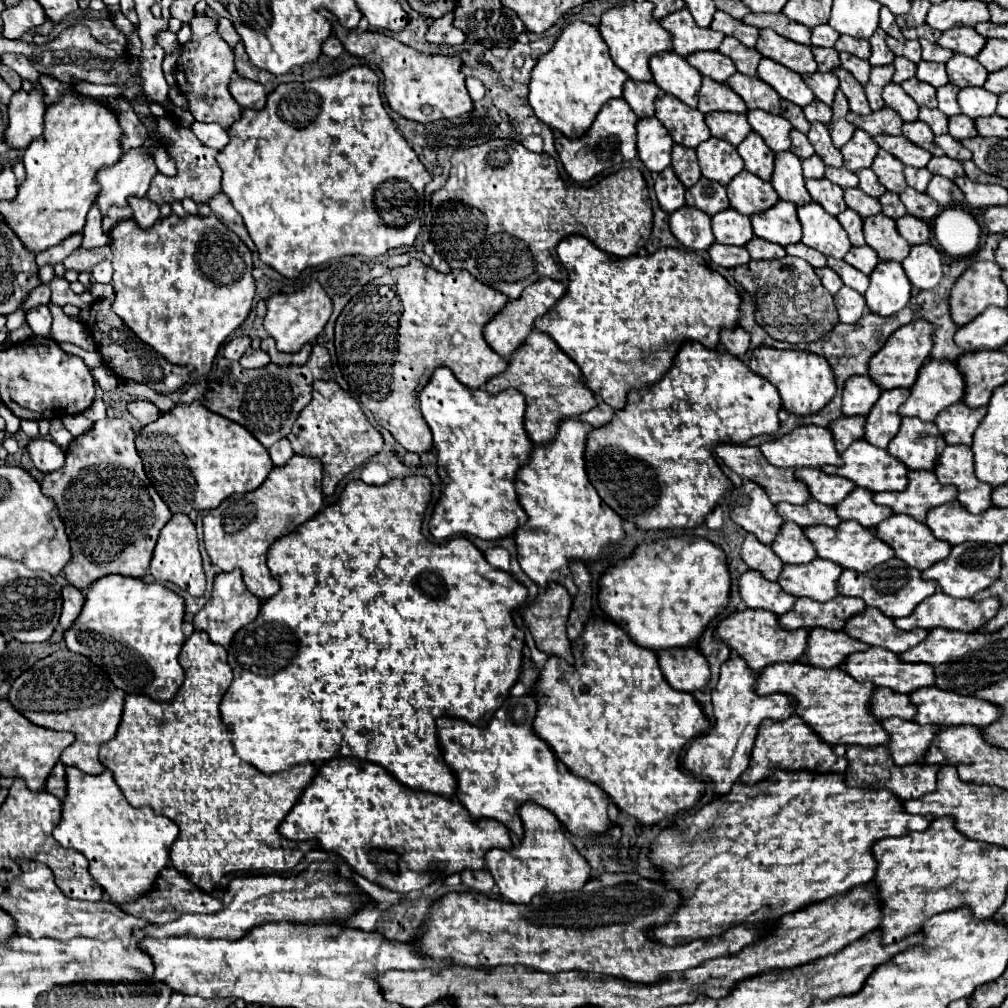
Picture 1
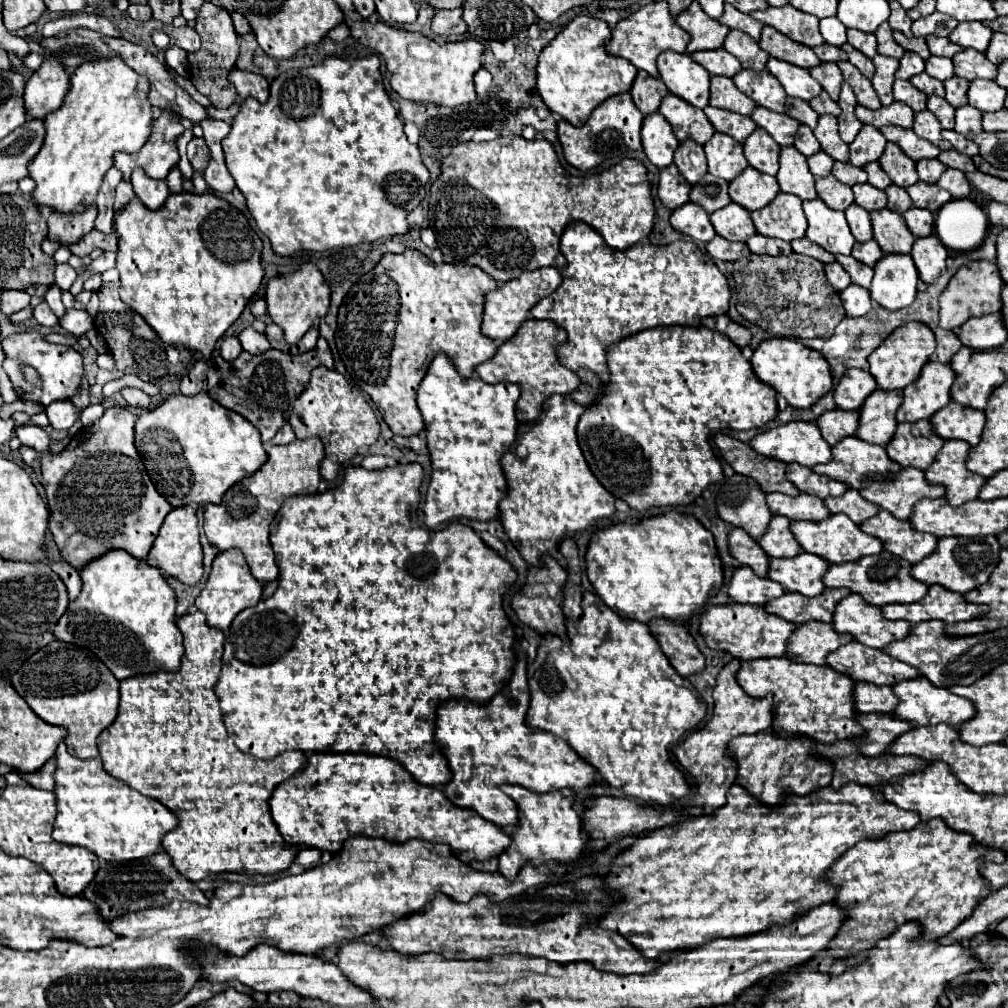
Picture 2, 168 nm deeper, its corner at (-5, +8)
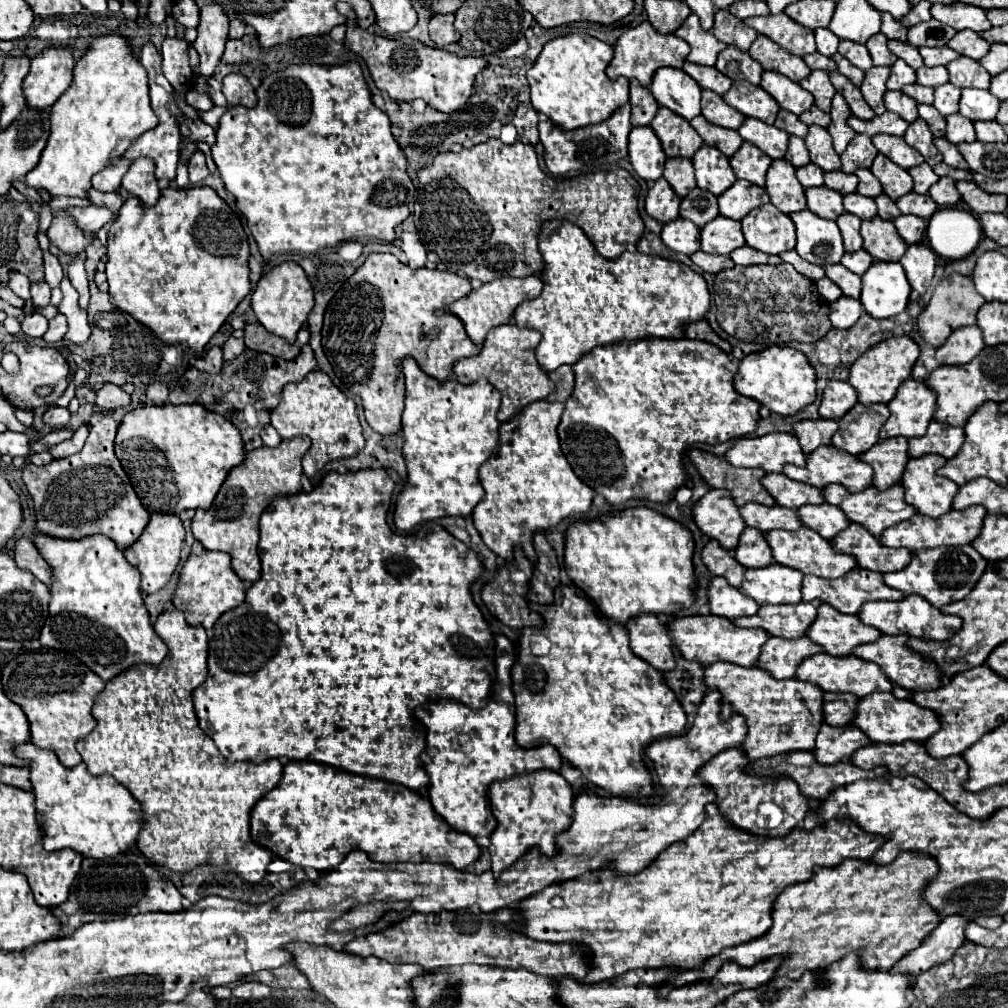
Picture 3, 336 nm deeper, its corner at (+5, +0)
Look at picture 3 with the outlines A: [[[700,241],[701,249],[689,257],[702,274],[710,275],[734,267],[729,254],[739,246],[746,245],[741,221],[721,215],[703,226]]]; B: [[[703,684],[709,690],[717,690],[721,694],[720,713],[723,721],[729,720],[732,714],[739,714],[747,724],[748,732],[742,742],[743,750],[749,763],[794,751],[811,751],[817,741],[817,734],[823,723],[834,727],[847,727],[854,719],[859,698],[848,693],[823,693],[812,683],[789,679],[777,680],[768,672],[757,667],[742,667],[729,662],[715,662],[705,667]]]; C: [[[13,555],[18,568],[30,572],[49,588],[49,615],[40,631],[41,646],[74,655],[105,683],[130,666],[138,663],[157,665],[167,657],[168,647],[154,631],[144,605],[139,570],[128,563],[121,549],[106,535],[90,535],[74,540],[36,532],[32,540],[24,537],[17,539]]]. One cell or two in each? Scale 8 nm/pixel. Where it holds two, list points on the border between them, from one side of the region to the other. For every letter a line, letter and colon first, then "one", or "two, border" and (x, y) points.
A: two, border (701, 248), (707, 253), (728, 255)
B: two, border (823, 693), (821, 695), (823, 722)
C: two, border (31, 540), (50, 570), (50, 582), (48, 585)

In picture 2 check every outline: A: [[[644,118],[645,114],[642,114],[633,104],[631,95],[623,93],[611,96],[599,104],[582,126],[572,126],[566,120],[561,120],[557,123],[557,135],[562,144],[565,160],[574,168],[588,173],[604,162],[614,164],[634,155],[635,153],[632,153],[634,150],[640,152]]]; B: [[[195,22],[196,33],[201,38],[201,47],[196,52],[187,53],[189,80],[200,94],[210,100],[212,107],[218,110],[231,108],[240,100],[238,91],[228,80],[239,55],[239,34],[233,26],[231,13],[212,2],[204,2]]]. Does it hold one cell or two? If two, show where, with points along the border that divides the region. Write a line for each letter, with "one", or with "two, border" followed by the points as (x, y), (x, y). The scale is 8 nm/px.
A: one
B: one

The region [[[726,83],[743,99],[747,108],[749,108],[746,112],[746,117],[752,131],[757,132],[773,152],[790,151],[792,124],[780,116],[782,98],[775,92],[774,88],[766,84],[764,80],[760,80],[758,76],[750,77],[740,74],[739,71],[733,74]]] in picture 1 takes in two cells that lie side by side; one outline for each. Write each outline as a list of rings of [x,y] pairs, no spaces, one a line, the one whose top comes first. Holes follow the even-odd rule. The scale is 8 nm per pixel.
[[[737,71],[726,83],[743,99],[749,110],[759,109],[769,114],[780,115],[782,98],[758,76],[750,77]]]
[[[759,109],[748,110],[746,117],[752,131],[757,132],[773,152],[790,151],[792,124],[788,120]]]

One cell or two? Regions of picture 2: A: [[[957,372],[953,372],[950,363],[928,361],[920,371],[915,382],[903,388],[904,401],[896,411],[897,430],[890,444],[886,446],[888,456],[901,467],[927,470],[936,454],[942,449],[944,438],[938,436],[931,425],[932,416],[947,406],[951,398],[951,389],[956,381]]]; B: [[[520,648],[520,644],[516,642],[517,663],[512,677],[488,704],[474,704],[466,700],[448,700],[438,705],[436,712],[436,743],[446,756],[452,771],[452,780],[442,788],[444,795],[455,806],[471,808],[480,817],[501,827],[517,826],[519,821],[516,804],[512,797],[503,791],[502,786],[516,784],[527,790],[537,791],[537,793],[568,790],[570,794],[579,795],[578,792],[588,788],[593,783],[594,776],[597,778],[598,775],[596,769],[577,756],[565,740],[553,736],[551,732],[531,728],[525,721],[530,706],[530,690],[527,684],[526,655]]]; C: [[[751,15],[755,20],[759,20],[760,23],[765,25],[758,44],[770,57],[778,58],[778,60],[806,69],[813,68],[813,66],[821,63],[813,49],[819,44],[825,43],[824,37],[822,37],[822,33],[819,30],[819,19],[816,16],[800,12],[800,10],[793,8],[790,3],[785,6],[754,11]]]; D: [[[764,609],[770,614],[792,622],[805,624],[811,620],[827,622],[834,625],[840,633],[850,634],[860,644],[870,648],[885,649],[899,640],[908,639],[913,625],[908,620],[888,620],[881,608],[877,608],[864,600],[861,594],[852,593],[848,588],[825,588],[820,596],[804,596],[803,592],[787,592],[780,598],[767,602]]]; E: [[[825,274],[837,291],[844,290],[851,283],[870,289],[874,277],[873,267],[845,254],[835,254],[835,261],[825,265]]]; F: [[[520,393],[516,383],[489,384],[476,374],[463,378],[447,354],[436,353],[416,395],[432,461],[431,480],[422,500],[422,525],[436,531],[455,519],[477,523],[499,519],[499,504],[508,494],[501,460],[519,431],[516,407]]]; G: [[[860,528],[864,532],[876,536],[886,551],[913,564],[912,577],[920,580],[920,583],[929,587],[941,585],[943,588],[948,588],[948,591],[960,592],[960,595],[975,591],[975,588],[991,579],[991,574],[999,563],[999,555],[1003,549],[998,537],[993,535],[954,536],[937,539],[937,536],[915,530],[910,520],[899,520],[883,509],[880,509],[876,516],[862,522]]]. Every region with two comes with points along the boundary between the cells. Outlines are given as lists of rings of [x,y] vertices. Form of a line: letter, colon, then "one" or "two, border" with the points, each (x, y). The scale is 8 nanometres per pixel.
A: two, border (929, 420), (919, 419), (915, 422), (900, 421), (898, 423)
B: one
C: two, border (765, 25), (781, 31), (791, 39), (808, 45), (812, 49)
D: two, border (853, 593), (845, 596), (836, 605), (831, 623)
E: two, border (835, 261), (849, 275), (851, 282)
F: one
G: two, border (938, 539), (936, 547), (927, 556), (913, 564)

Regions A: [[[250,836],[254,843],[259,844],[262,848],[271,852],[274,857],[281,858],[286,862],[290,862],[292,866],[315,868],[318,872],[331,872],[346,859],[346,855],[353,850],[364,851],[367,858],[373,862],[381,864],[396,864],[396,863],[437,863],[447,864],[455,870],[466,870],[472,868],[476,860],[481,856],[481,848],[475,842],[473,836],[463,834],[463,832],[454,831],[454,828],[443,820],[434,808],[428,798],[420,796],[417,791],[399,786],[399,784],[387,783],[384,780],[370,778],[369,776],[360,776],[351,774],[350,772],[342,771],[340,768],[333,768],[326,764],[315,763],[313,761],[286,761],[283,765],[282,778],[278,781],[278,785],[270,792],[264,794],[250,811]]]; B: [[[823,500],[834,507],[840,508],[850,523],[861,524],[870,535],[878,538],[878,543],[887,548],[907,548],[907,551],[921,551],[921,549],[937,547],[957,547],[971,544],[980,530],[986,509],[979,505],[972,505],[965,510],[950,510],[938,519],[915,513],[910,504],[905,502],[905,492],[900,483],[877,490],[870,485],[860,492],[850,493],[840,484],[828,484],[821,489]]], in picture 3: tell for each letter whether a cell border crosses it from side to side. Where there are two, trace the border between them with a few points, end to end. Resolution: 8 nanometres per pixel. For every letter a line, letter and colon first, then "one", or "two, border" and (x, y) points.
A: one
B: two, border (915, 513), (903, 521), (890, 525), (878, 538)

